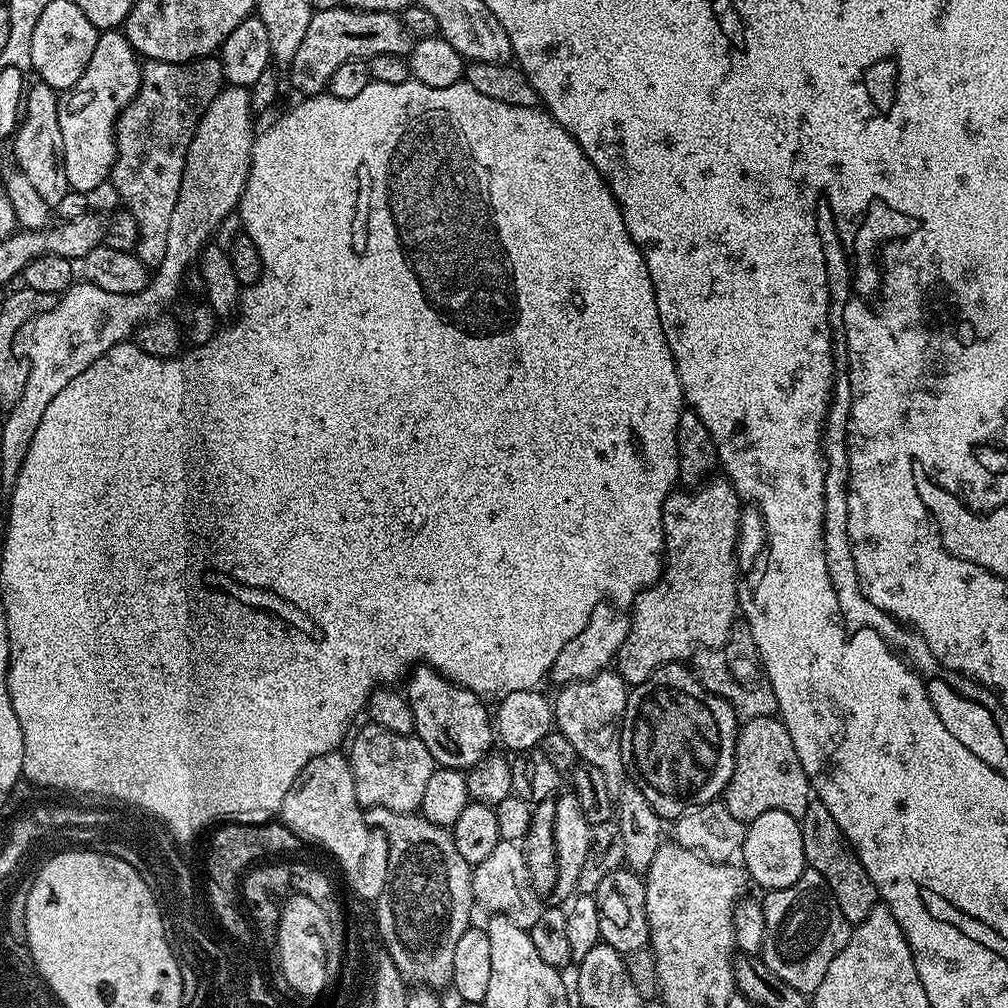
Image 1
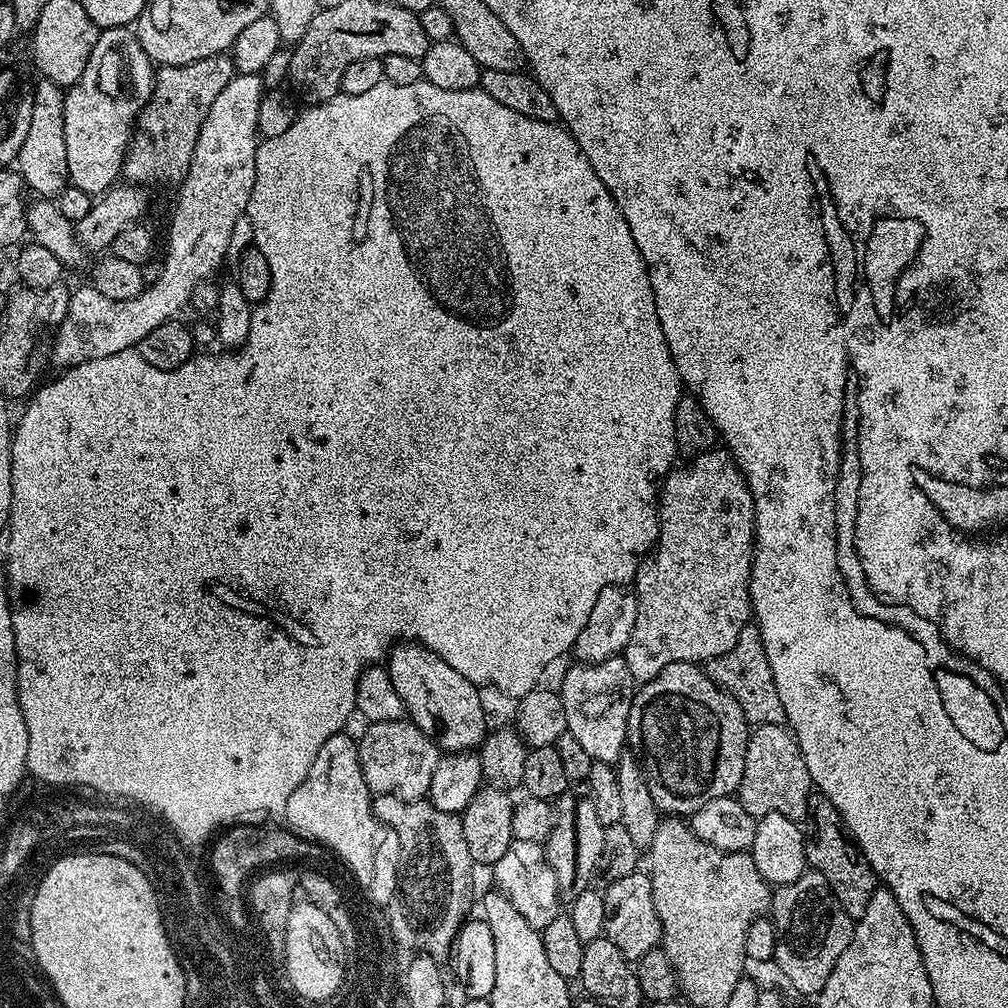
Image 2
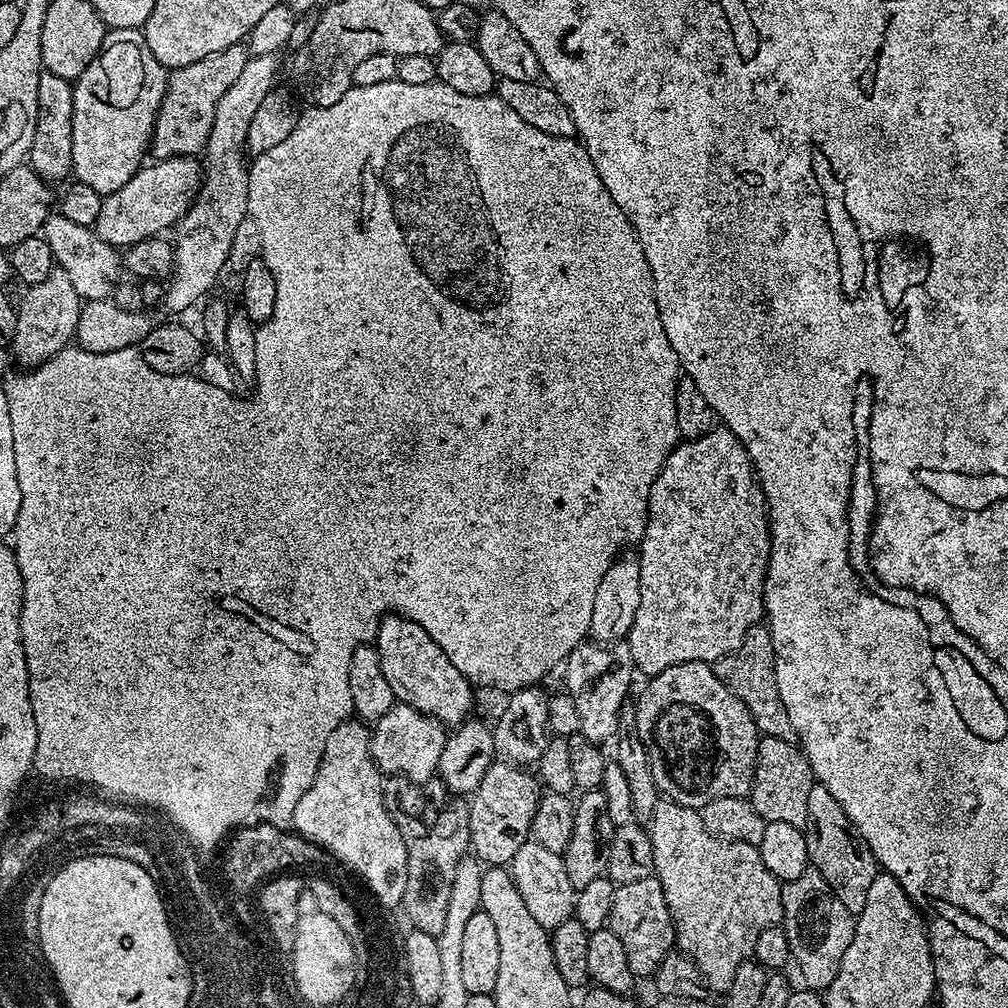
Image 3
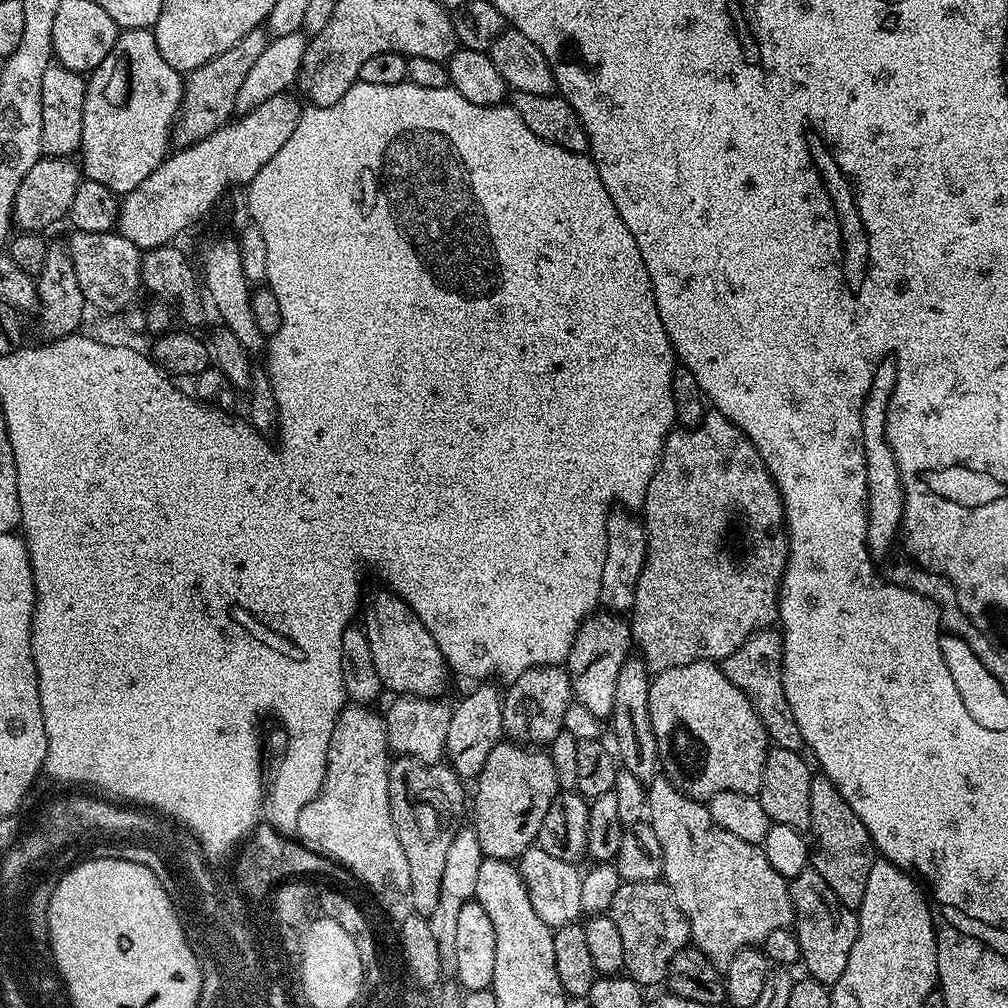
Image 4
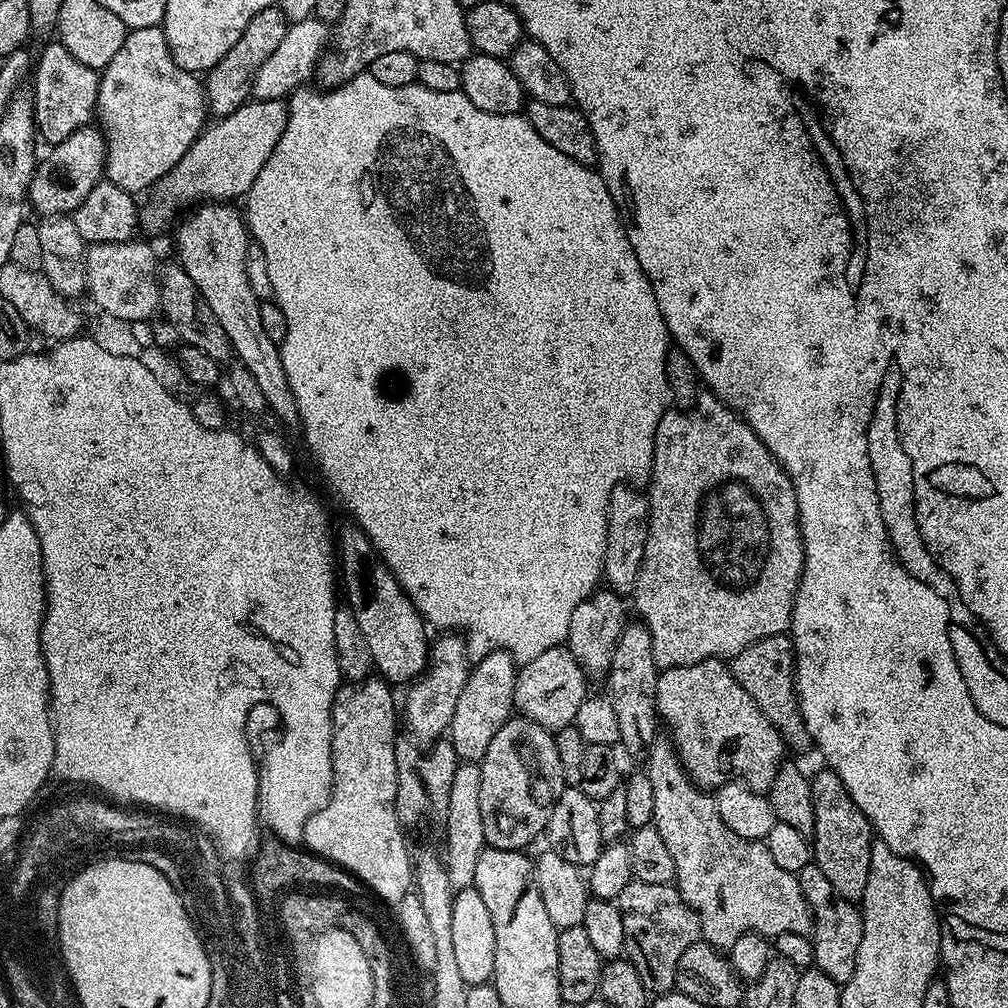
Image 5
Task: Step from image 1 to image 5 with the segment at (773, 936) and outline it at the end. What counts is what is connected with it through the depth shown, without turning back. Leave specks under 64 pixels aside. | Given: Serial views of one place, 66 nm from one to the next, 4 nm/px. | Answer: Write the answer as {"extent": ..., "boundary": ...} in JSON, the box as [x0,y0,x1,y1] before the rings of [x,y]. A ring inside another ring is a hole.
{"extent":[798,862,864,986],"boundary":[[[815,862],[807,864],[798,873],[802,894],[812,911],[812,930],[810,939],[814,950],[815,967],[826,974],[826,978],[834,978],[834,982],[843,986],[850,982],[850,974],[854,974],[854,966],[858,958],[858,946],[862,942],[862,926],[864,918],[861,909],[851,900],[844,900],[830,886],[826,874],[818,870]]]}

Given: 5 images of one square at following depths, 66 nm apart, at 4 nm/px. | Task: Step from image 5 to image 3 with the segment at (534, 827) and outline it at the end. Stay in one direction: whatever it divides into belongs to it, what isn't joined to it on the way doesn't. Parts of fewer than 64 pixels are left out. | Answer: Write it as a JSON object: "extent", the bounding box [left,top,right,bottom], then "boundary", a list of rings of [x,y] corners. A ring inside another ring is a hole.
{"extent":[468,762,541,866],"boundary":[[[494,762],[489,766],[486,774],[482,774],[482,782],[475,792],[471,793],[468,800],[468,825],[470,826],[468,843],[471,855],[484,866],[511,865],[514,854],[518,852],[518,846],[522,846],[530,838],[531,822],[535,816],[536,805],[541,797],[541,785],[531,771],[503,762]]]}

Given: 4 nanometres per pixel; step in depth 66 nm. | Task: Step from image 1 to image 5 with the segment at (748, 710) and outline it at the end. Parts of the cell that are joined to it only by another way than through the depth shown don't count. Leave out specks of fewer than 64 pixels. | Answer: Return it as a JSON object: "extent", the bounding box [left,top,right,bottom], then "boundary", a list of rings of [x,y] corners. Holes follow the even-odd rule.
{"extent":[730,635,813,752],"boundary":[[[791,635],[767,636],[756,640],[746,650],[731,657],[730,667],[738,686],[754,698],[758,710],[770,718],[774,730],[778,730],[785,745],[796,752],[813,751],[810,730],[806,730],[806,722],[802,718],[800,703],[796,697],[796,651],[792,648]]]}

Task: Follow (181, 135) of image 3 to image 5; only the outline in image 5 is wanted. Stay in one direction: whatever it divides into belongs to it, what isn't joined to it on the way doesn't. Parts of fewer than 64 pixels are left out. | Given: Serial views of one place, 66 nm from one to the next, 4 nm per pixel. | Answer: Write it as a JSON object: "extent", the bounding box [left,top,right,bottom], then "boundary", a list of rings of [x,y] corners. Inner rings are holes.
{"extent":[203,6,290,117],"boundary":[[[276,6],[262,10],[262,14],[254,14],[254,18],[250,18],[250,26],[246,26],[242,38],[238,38],[238,42],[230,46],[226,58],[222,58],[222,62],[215,64],[206,73],[206,79],[203,81],[208,112],[214,114],[213,117],[228,116],[234,110],[241,108],[252,96],[252,79],[258,74],[262,62],[266,62],[266,58],[274,54],[282,38],[286,38],[289,23],[290,21]]]}

